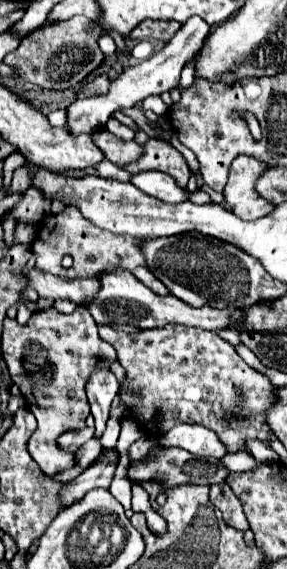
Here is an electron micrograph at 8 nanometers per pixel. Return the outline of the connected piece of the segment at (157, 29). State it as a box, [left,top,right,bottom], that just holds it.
[132,21,182,41]

